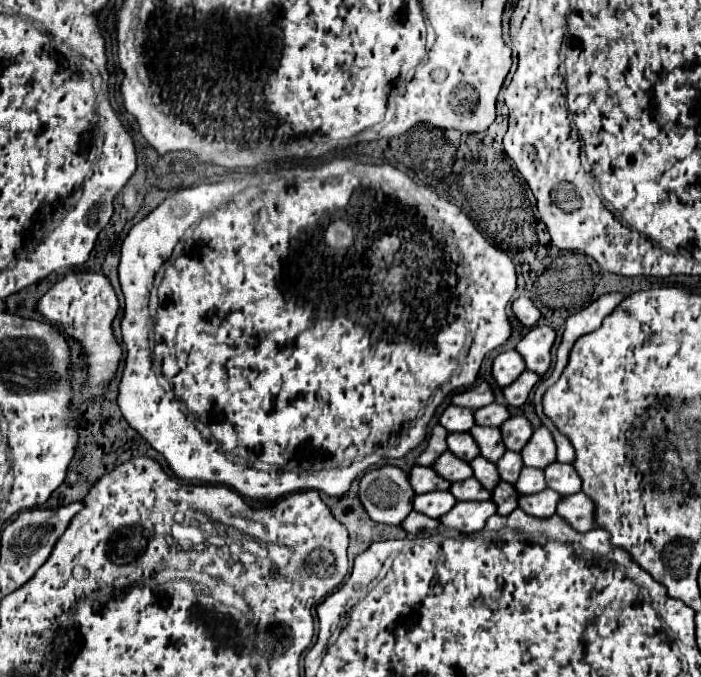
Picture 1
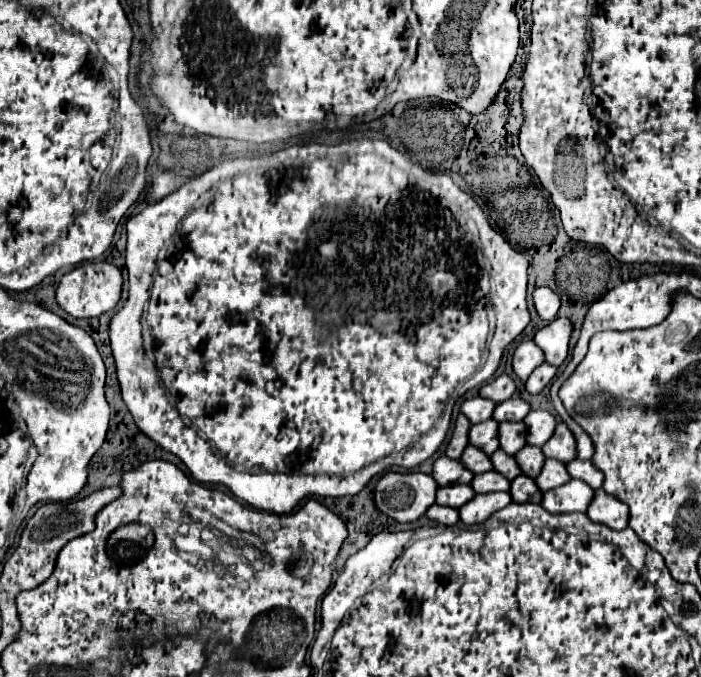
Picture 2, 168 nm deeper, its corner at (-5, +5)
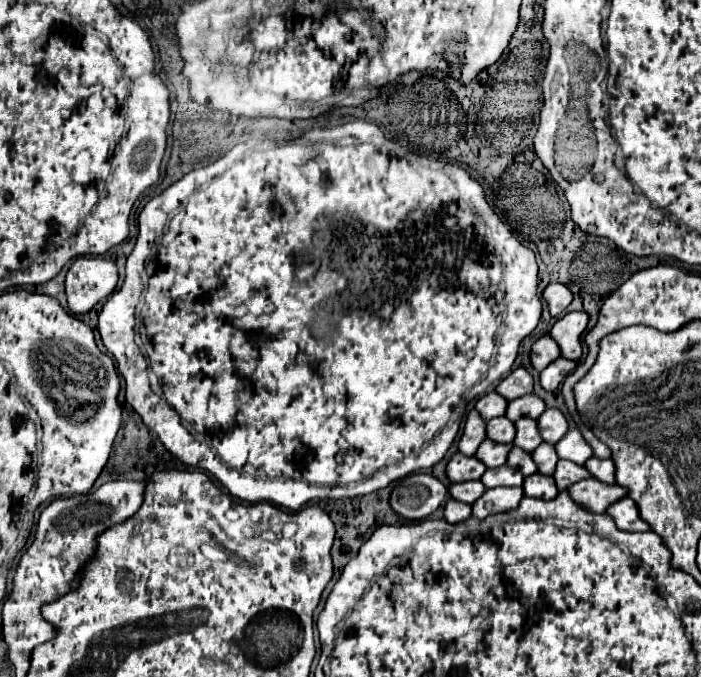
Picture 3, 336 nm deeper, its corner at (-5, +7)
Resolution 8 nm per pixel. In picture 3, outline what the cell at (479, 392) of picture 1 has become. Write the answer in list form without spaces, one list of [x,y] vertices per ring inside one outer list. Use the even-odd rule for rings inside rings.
[[[516,368],[496,386],[496,392],[506,396],[506,400],[514,400],[526,394],[532,394],[532,390],[534,390],[534,378],[526,368]]]

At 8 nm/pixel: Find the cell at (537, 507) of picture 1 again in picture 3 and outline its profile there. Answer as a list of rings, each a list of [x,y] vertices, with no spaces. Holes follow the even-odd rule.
[[[596,478],[580,480],[578,484],[572,484],[568,488],[568,492],[578,504],[582,504],[598,514],[604,514],[608,510],[608,506],[612,506],[614,502],[628,496],[628,488],[618,486],[618,484],[604,484]]]

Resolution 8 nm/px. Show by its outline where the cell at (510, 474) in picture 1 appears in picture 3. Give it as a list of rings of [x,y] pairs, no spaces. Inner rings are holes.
[[[542,442],[542,444],[532,452],[532,456],[534,456],[534,462],[538,464],[538,472],[540,472],[540,474],[550,474],[550,476],[554,474],[556,462],[558,462],[560,458],[558,458],[558,454],[556,454],[556,450],[554,450],[552,444]]]

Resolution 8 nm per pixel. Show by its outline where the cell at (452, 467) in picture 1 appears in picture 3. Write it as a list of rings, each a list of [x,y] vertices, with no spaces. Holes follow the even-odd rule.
[[[486,438],[476,452],[476,458],[480,458],[488,468],[498,468],[498,466],[506,464],[508,452],[512,446],[514,444],[498,444],[498,442]]]

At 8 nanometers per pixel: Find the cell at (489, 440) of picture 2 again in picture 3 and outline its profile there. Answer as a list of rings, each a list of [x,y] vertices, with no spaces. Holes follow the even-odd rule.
[[[492,418],[488,424],[486,424],[486,432],[488,432],[488,438],[490,440],[498,440],[502,444],[510,444],[516,436],[516,428],[514,428],[514,422],[508,420],[508,418]]]

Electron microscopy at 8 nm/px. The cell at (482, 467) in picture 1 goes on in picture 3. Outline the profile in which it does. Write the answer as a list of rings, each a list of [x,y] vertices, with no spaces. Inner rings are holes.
[[[516,446],[510,450],[508,466],[518,468],[524,476],[530,476],[530,474],[536,474],[538,472],[538,466],[532,460],[532,454],[530,452],[524,452],[522,448],[516,448]]]

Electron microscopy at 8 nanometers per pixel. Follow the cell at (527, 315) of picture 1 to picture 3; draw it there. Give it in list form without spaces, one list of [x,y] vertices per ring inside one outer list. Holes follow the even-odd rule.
[[[554,282],[544,290],[544,300],[548,302],[552,316],[562,316],[568,304],[572,302],[572,290],[566,284]]]

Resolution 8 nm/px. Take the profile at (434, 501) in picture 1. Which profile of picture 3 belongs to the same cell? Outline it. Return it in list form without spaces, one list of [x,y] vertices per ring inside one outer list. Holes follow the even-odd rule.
[[[470,480],[470,482],[460,482],[450,486],[450,496],[466,504],[474,504],[484,492],[486,492],[486,486],[480,480]]]

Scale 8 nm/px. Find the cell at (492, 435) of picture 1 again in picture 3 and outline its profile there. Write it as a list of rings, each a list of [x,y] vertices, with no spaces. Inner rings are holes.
[[[522,418],[516,422],[516,438],[514,438],[514,446],[526,450],[526,452],[534,452],[534,448],[538,448],[542,444],[542,436],[538,432],[538,422],[532,418]]]

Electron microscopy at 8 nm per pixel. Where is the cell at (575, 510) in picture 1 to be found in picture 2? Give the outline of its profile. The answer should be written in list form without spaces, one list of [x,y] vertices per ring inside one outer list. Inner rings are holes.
[[[602,488],[596,490],[586,516],[594,522],[602,522],[606,526],[610,526],[612,530],[622,530],[628,526],[628,508],[618,502],[614,496],[606,494]]]

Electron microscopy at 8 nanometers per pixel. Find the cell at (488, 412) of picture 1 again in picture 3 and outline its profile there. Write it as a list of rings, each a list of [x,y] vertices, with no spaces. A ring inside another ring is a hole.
[[[528,394],[528,396],[522,396],[522,398],[510,400],[506,416],[508,416],[512,422],[516,422],[516,420],[520,420],[522,416],[538,418],[544,410],[546,410],[544,400],[542,400],[542,398],[538,398],[536,394]]]

